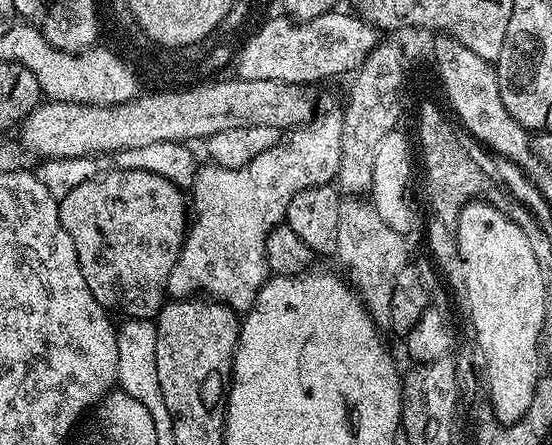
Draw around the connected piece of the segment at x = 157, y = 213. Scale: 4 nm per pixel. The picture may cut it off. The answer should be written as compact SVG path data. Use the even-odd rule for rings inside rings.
M111 167L111 172L99 171L91 180L80 182L58 201L58 213L72 246L76 246L76 258L88 282L88 290L111 313L123 312L123 317L150 320L157 317L167 299L166 283L172 266L182 249L188 227L188 200L183 189L168 178L150 172L146 168Z

